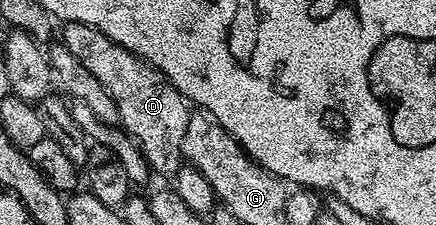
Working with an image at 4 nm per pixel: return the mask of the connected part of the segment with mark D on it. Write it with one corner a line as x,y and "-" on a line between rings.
65,22
61,26
61,44
68,47
72,55
96,77
98,82
112,95
116,103
118,121
127,136
131,138
142,152
143,159
155,174
173,175
183,164
182,144
184,131
188,131
191,106
171,81
163,73
153,69
141,57
129,53
120,47
108,35
88,27
88,23

